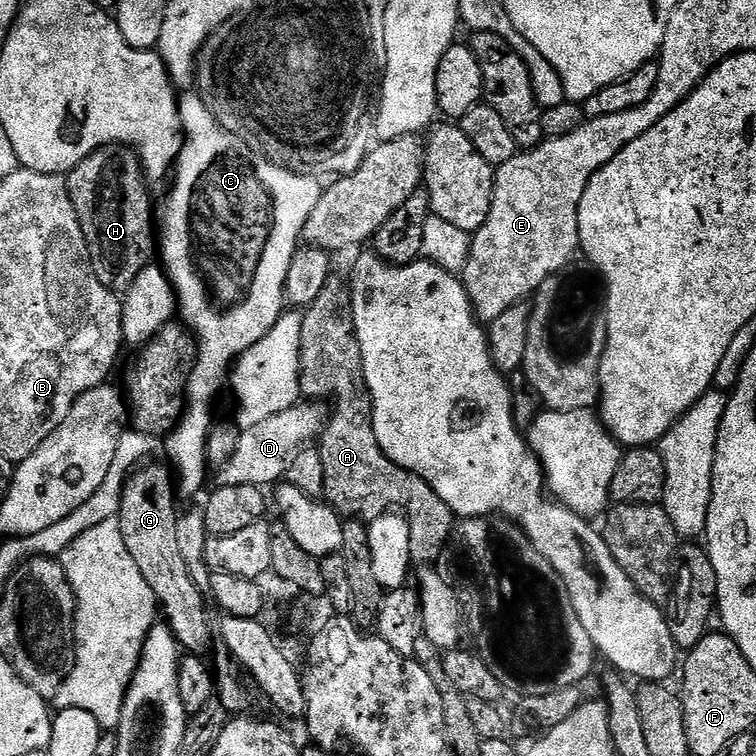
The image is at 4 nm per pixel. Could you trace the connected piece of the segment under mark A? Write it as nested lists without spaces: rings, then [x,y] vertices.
[[[339,274],[329,276],[326,286],[322,286],[322,294],[318,294],[316,301],[308,305],[302,319],[300,391],[309,401],[324,402],[328,400],[327,396],[336,396],[336,417],[331,417],[318,440],[322,470],[326,470],[323,499],[345,517],[359,518],[364,522],[374,521],[380,516],[389,515],[393,510],[399,510],[408,517],[413,561],[435,561],[440,556],[438,554],[443,550],[444,543],[450,538],[453,539],[458,520],[453,516],[450,506],[446,506],[446,502],[442,502],[442,498],[434,494],[434,490],[424,479],[398,466],[384,453],[382,446],[378,446],[378,438],[372,429],[372,398],[366,386],[362,350],[352,317],[351,283],[345,277],[343,280]]]

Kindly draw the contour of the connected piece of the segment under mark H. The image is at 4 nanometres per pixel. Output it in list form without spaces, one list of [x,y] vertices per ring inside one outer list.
[[[111,144],[87,156],[66,179],[98,282],[117,294],[127,292],[134,278],[153,263],[152,252],[154,256],[158,248],[154,228],[152,232],[150,181],[139,154],[122,144]]]

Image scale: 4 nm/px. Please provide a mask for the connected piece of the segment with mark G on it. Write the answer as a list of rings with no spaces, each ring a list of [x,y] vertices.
[[[152,463],[137,467],[124,484],[118,517],[120,529],[126,538],[126,550],[130,550],[130,558],[134,558],[138,570],[142,570],[146,586],[154,590],[163,619],[176,636],[181,649],[194,656],[204,656],[212,644],[214,622],[212,626],[208,608],[204,605],[206,596],[199,592],[198,586],[190,578],[178,547],[178,488],[169,469],[167,472],[162,465]]]

